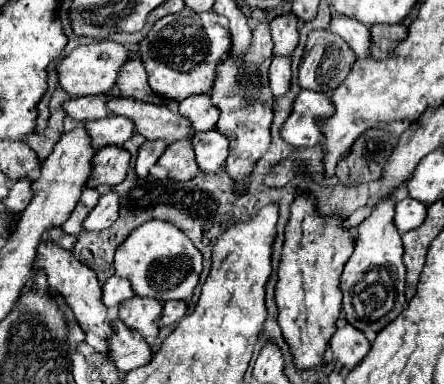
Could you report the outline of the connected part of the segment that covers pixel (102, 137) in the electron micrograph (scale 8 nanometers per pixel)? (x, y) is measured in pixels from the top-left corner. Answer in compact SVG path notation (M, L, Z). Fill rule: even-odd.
M109 116L103 120L93 120L93 122L85 122L85 126L97 148L107 144L121 146L125 140L129 140L135 134L133 120L125 116Z

